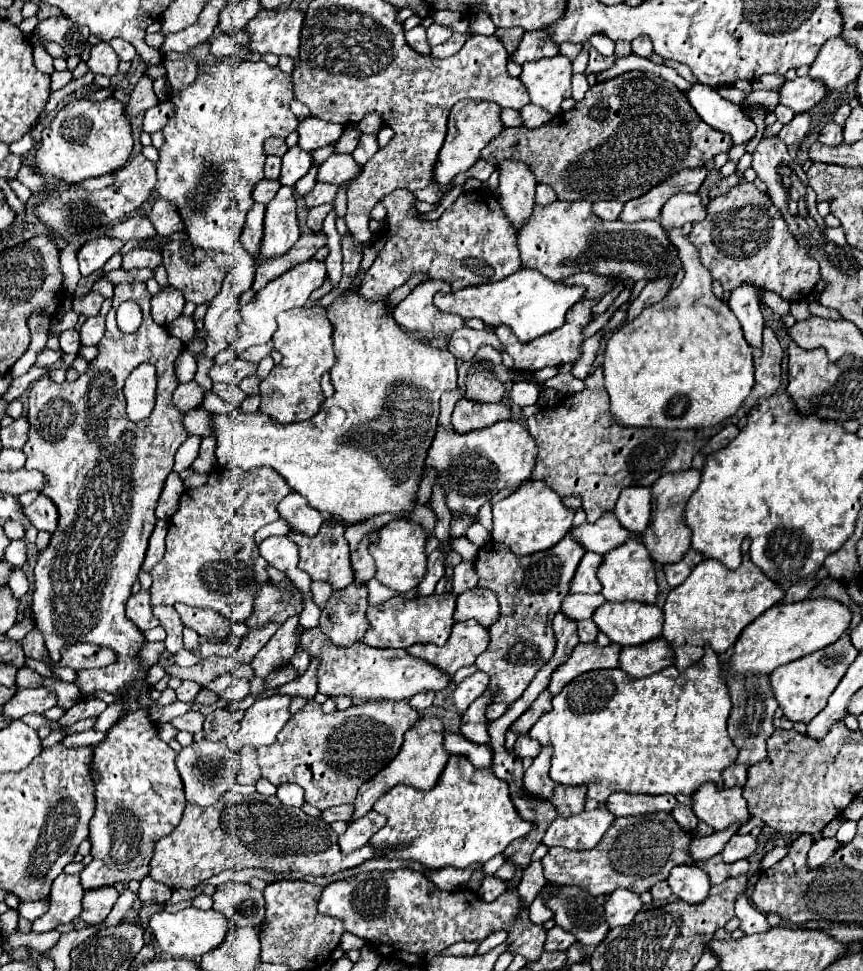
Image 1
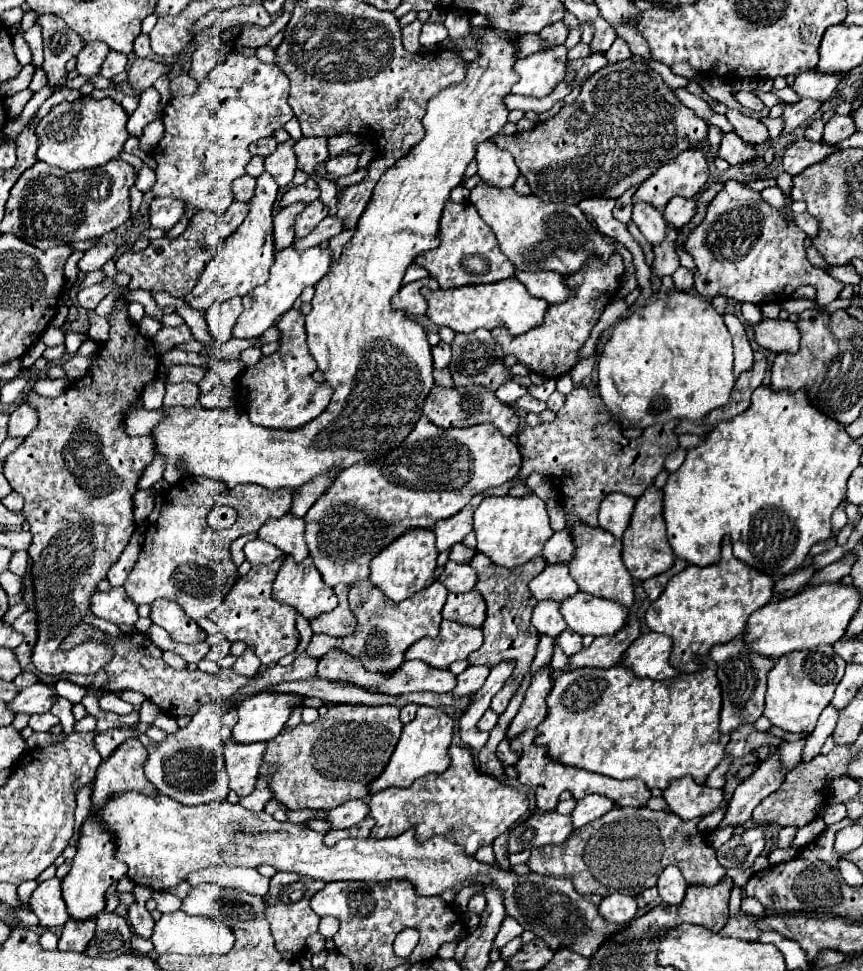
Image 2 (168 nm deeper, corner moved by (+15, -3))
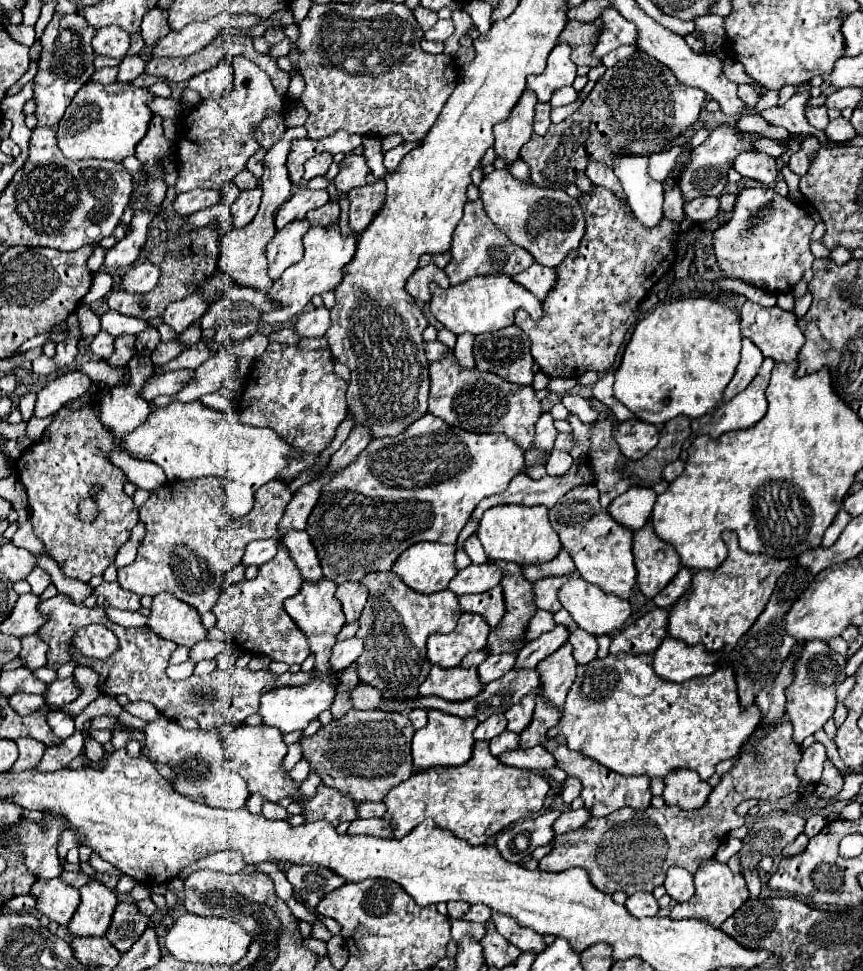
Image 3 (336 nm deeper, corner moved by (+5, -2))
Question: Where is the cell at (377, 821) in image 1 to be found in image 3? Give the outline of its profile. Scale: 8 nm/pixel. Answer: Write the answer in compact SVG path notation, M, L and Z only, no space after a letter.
M374 818L374 820L354 820L348 828L350 834L368 834L368 836L378 836L378 838L394 838L390 822L384 818Z

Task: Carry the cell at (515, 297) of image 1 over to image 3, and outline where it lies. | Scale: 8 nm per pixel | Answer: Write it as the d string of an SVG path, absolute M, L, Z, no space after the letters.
M490 274L490 276L476 276L470 278L458 286L450 288L440 288L438 284L430 284L432 300L430 300L430 312L432 316L450 332L456 336L470 332L470 334L484 334L484 332L496 332L514 322L514 312L518 308L526 310L532 320L542 318L542 304L530 294L528 290L522 290L510 276L506 274Z

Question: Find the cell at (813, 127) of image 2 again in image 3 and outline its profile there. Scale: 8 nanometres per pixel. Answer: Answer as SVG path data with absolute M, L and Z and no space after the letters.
M806 102L806 120L808 120L814 128L820 128L820 130L824 130L824 128L826 128L826 122L830 122L824 106L810 106L808 102Z

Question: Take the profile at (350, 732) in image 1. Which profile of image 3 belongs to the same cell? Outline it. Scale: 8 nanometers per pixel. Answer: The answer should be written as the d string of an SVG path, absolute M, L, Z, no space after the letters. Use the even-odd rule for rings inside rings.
M350 710L340 722L320 728L312 738L304 738L304 758L310 760L312 770L322 776L326 786L338 788L354 802L382 802L390 788L408 780L414 774L410 744L414 726L402 712L384 710ZM350 758L350 760L348 760ZM318 760L324 760L322 766Z

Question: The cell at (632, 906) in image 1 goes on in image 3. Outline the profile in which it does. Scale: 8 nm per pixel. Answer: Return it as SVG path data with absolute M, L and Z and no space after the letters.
M636 892L626 900L626 908L632 916L644 918L644 916L656 916L660 906L658 900L650 892Z

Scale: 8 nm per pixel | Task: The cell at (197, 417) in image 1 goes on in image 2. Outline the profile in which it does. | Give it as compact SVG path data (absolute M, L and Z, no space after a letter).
M136 407L128 413L126 431L128 435L152 435L152 429L164 419L164 411L148 411L144 407Z

